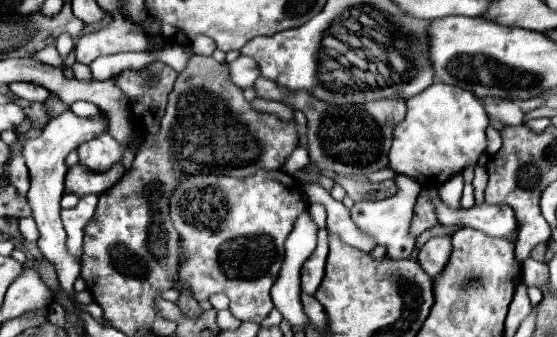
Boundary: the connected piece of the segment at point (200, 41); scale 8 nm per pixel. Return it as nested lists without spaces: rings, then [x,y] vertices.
[[[196,36],[192,40],[194,46],[194,54],[202,54],[202,56],[212,56],[212,52],[216,50],[216,44],[210,36]]]

